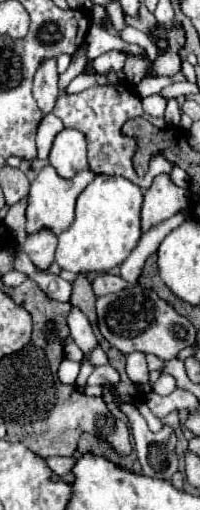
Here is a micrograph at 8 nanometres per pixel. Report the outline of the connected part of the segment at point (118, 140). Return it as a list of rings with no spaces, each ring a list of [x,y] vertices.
[[[118,83],[118,85],[102,85],[102,87],[90,87],[86,91],[74,93],[74,95],[60,95],[54,107],[54,115],[62,119],[64,127],[74,127],[82,131],[88,139],[88,165],[94,169],[94,173],[112,173],[112,175],[122,175],[128,181],[136,183],[140,189],[148,189],[152,181],[162,175],[170,173],[172,163],[168,163],[164,157],[156,155],[150,161],[150,169],[144,177],[138,177],[132,165],[132,157],[136,153],[136,139],[122,135],[122,125],[132,119],[132,117],[146,117],[142,109],[142,101],[138,95],[132,93],[128,83]]]

